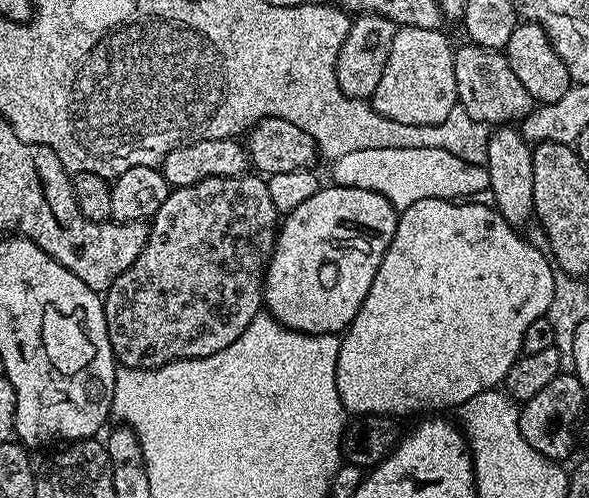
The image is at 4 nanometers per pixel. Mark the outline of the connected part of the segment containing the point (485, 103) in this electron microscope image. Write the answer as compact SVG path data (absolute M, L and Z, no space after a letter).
M459 45L454 52L458 106L468 112L472 120L485 122L491 128L521 123L536 103L532 96L528 96L528 88L524 88L524 84L520 84L520 79L512 72L505 53L483 46L465 45Z

